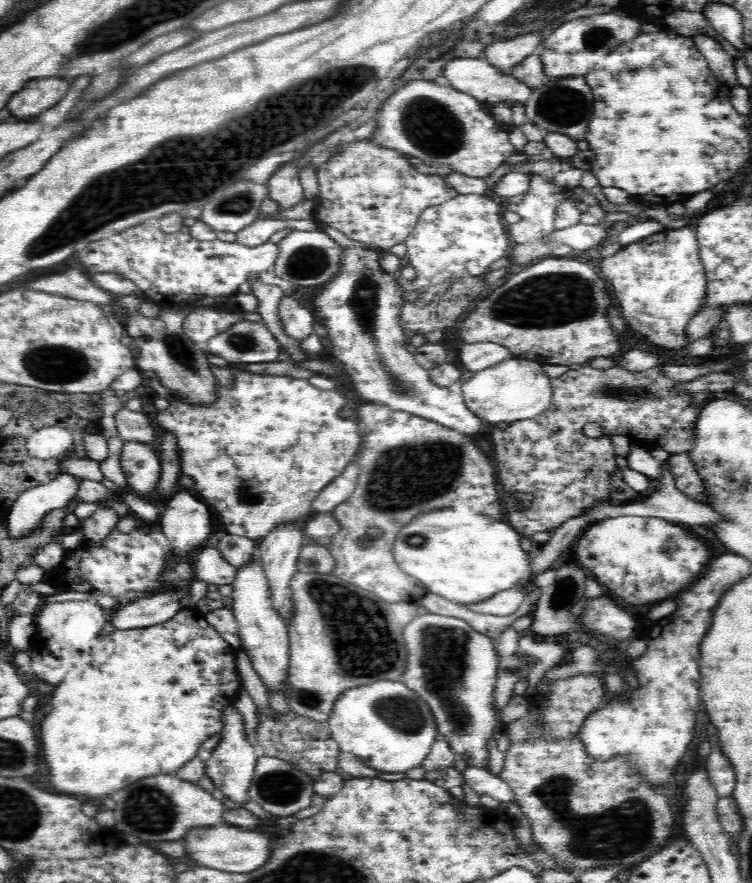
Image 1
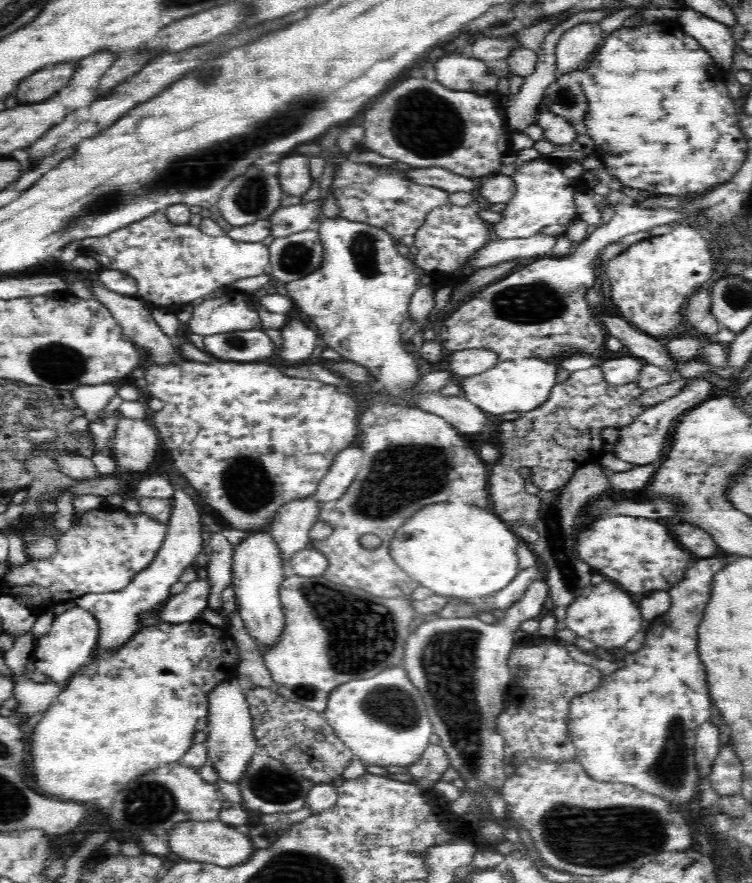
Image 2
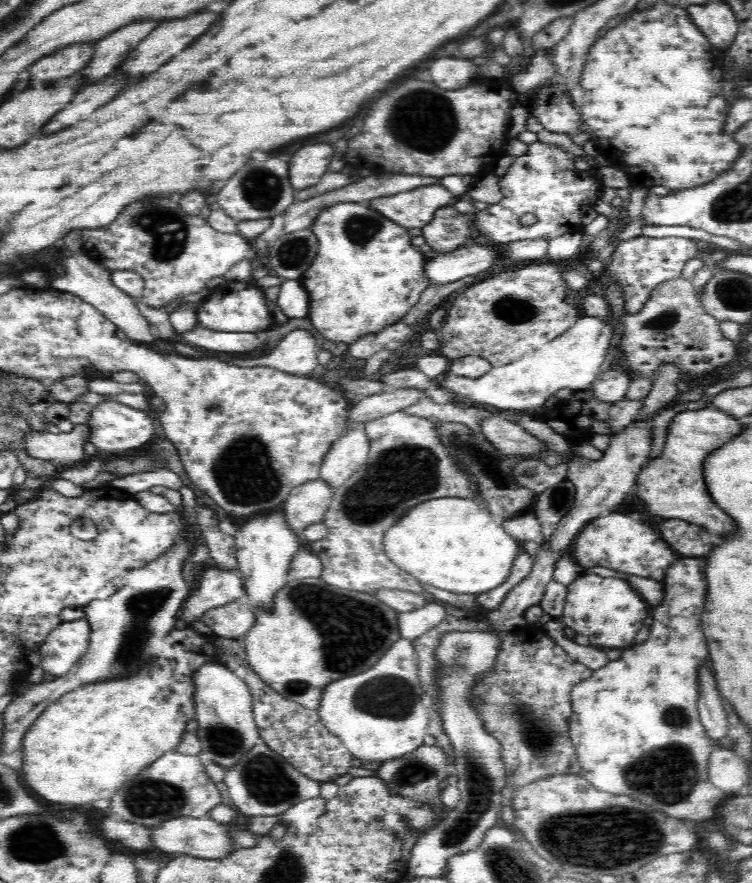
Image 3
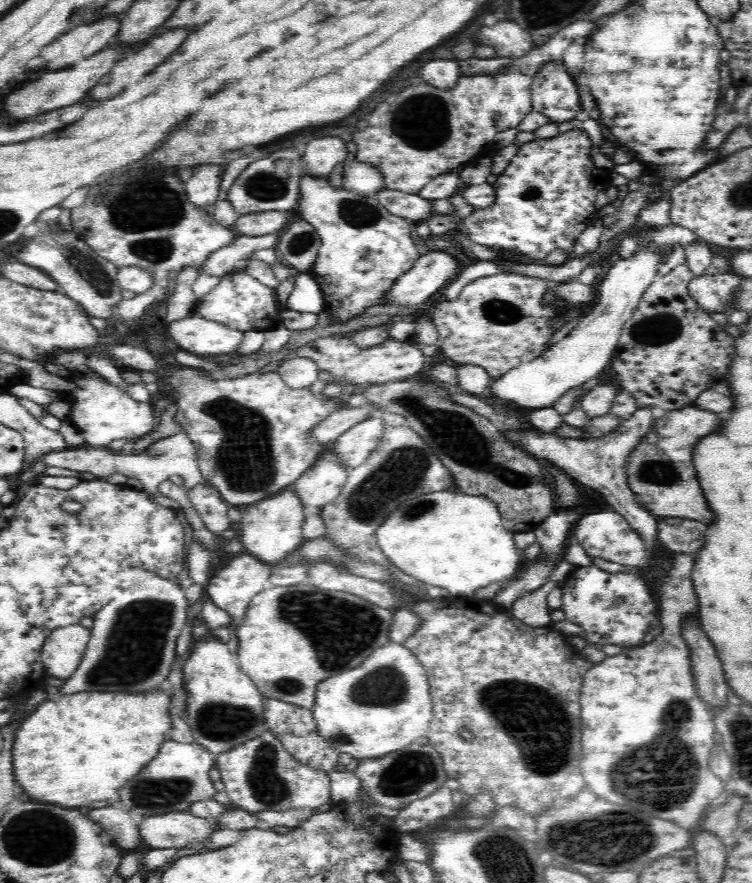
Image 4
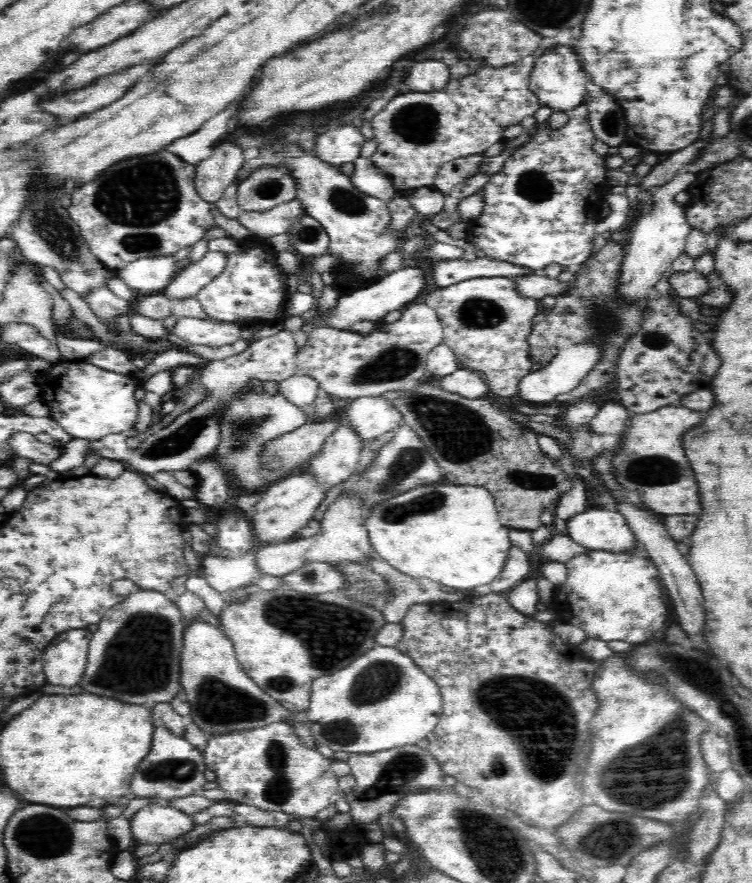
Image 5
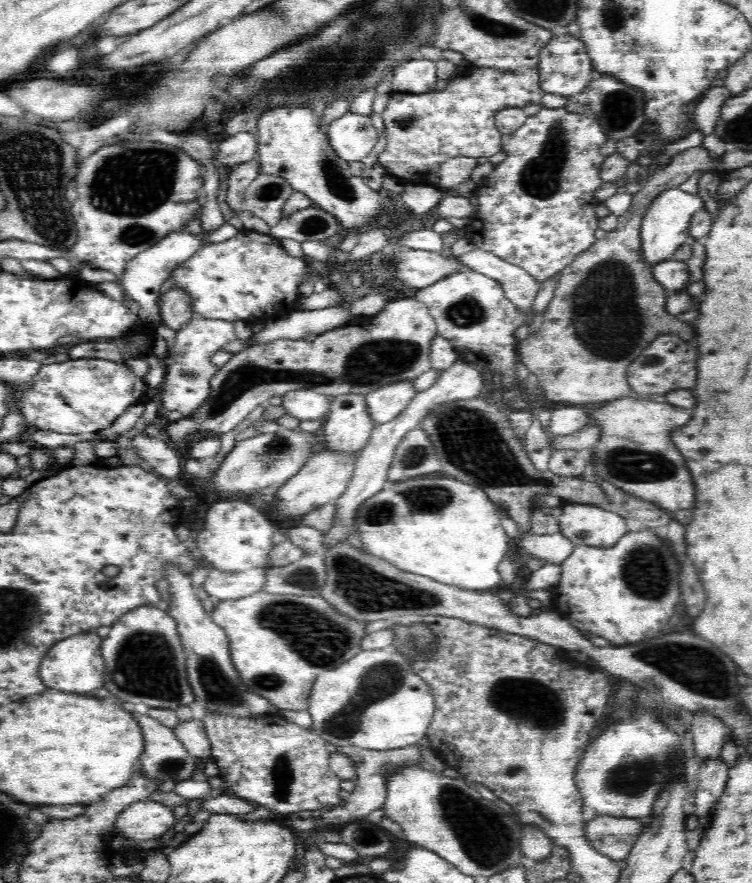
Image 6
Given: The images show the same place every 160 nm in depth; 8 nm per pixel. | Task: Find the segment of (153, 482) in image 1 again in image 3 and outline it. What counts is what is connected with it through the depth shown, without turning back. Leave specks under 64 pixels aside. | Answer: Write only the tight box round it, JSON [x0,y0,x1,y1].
[85,395,154,456]

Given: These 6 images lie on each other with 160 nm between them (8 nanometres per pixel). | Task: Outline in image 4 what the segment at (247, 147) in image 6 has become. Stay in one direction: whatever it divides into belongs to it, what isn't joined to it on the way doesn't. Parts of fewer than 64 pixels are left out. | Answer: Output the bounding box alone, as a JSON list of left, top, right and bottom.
[184,164,226,207]

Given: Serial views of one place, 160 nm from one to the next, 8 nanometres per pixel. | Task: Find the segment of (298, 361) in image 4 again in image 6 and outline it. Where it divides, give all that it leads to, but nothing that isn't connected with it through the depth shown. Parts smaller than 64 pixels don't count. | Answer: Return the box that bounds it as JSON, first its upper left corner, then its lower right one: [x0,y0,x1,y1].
[282,389,330,421]

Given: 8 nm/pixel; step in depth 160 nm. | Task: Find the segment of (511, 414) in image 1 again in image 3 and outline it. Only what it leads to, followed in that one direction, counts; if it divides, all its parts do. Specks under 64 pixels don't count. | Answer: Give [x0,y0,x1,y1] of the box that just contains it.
[437,316,617,414]

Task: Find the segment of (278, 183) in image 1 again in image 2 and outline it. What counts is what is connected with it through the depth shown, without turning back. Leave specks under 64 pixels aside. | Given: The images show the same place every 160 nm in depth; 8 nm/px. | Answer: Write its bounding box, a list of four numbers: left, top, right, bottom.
[277,154,313,197]

